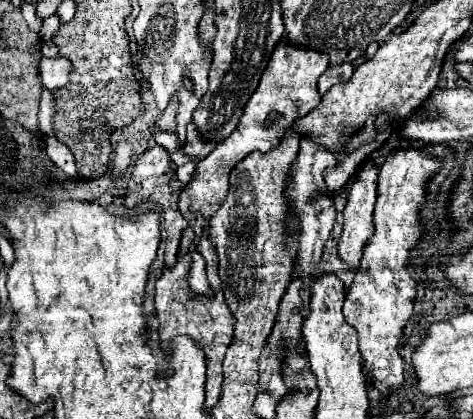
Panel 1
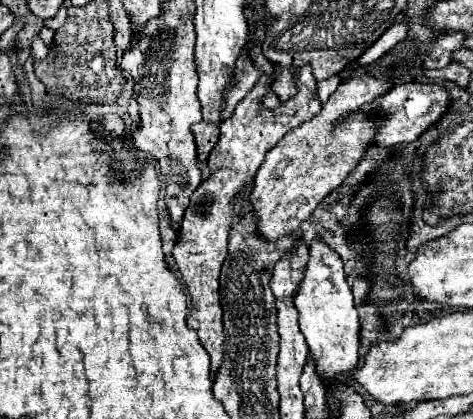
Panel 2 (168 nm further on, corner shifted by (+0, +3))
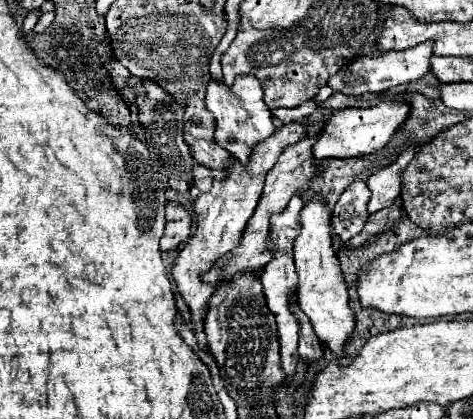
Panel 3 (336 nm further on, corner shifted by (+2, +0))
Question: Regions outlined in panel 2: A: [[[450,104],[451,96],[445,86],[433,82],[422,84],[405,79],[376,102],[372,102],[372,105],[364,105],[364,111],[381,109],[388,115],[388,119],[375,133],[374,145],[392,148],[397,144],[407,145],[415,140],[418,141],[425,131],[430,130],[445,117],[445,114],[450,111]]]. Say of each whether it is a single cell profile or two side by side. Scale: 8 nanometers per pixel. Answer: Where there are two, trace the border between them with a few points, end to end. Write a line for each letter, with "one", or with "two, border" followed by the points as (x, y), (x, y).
A: one

